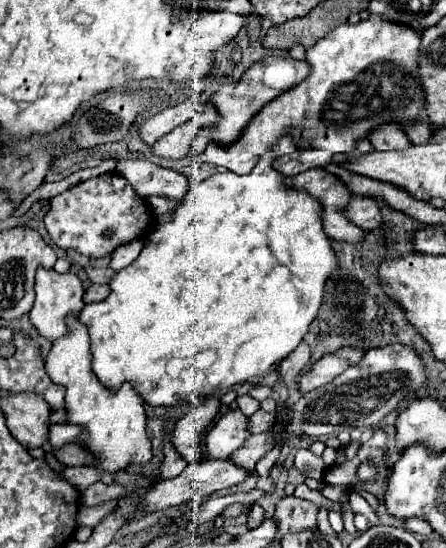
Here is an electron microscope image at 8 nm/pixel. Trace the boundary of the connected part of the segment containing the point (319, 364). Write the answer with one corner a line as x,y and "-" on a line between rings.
341,348
333,354
325,354
305,374
301,374
299,392
309,392
309,390
315,390
315,388
331,382
345,368
357,364
363,358
363,354
365,354
363,350
353,350
353,348

